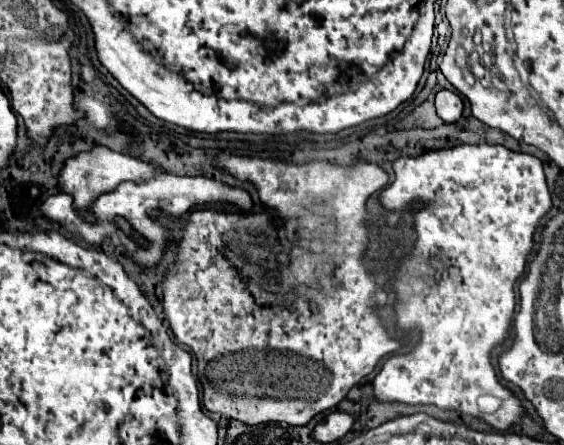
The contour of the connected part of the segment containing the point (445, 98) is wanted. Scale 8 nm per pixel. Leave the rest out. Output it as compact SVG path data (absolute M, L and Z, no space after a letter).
M439 90L435 94L435 108L443 122L457 122L463 112L463 100L451 90Z

